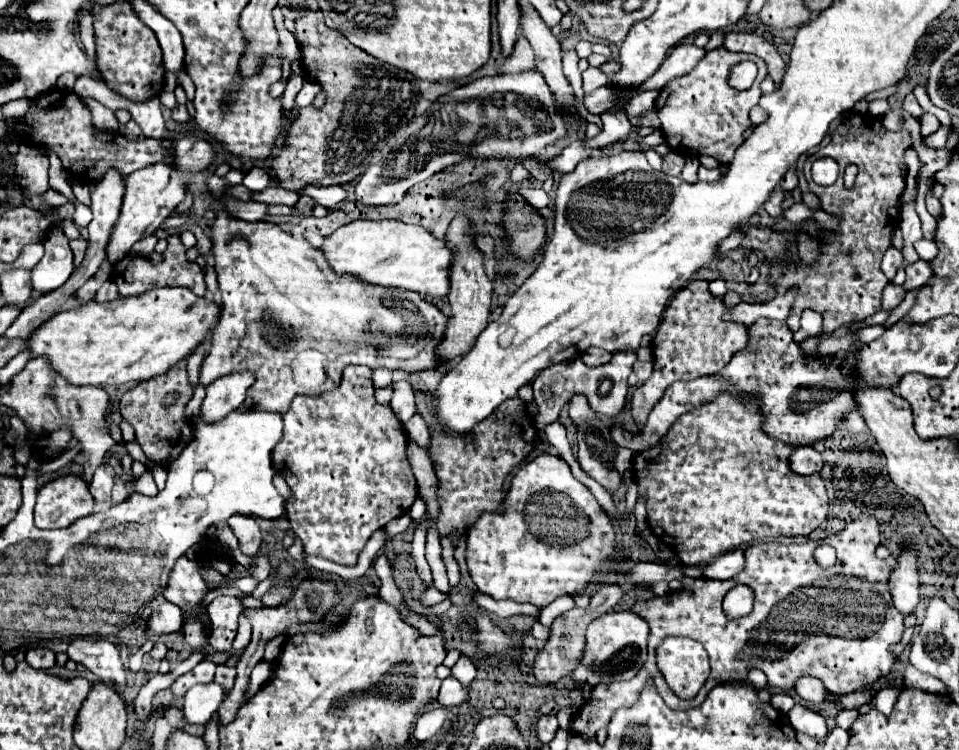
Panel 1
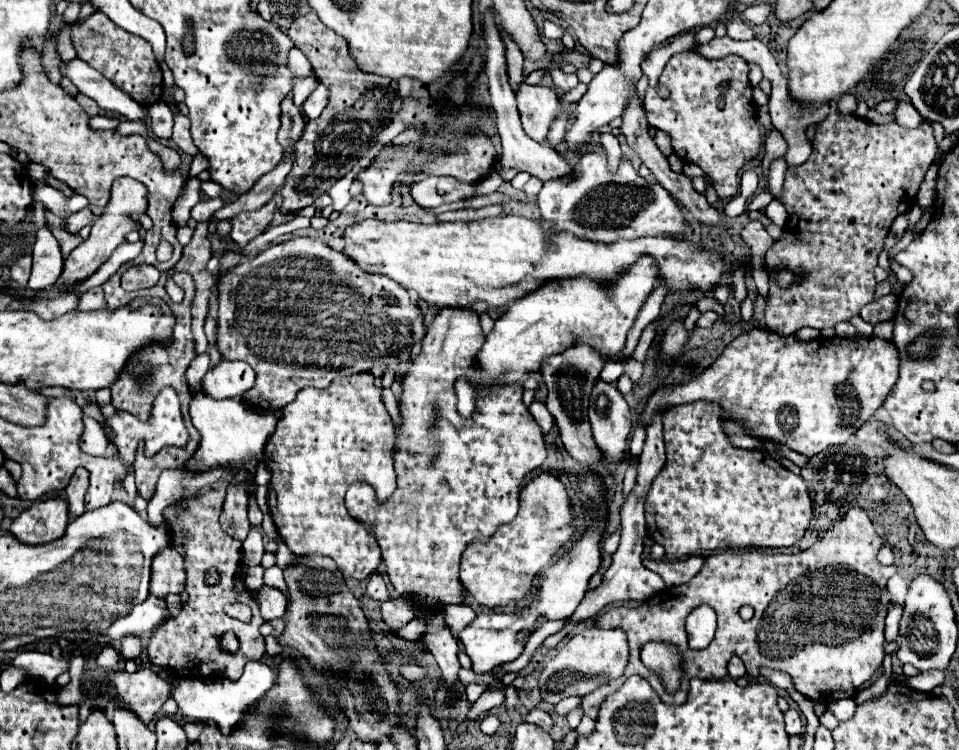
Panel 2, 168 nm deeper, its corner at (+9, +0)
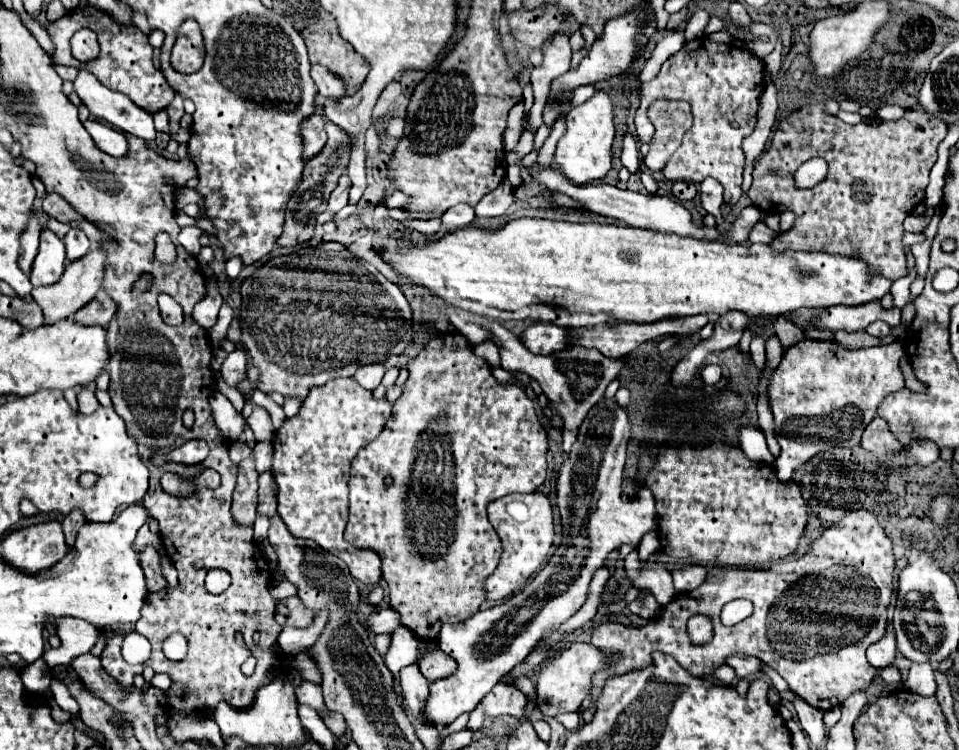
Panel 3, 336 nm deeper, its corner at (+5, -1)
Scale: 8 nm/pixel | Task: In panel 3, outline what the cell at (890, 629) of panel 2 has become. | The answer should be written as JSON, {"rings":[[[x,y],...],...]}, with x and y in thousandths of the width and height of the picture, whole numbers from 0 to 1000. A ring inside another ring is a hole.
{"rings":[[[925,844],[919,855],[910,857],[904,865],[904,881],[914,892],[923,892],[925,887],[929,887],[933,881],[933,849],[931,844]]]}

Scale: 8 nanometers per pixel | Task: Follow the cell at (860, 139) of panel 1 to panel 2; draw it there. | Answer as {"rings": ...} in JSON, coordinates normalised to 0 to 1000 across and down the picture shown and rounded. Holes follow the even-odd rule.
{"rings":[[[871,149],[852,168],[848,205],[839,219],[821,224],[816,261],[812,264],[823,283],[823,304],[829,309],[829,317],[816,315],[798,341],[805,364],[802,395],[798,397],[798,432],[802,440],[823,448],[837,435],[852,440],[871,437],[873,429],[887,427],[912,397],[914,373],[910,357],[914,355],[914,341],[921,333],[923,315],[927,312],[929,296],[954,272],[952,264],[975,208],[977,192],[967,160],[962,163],[962,171],[948,173],[933,163],[914,168],[902,157],[894,157],[892,152]],[[815,356],[837,364],[830,368],[835,379],[827,379],[827,384],[810,384],[806,373]]]}

